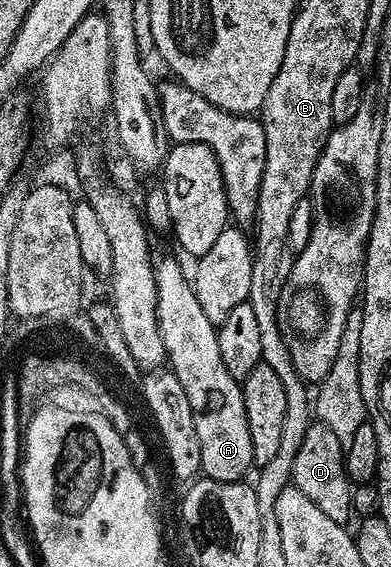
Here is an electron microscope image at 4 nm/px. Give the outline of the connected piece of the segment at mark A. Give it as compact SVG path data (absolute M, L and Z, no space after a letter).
M165 258L156 263L157 272L157 319L163 336L163 344L171 372L183 384L187 392L187 404L191 404L191 416L195 420L195 436L199 436L199 456L201 457L201 474L207 478L224 482L239 482L246 477L248 470L254 469L251 452L251 431L247 428L247 408L243 408L241 382L227 372L223 356L219 356L217 327L207 320L199 300L195 300L192 281L181 271L181 266L173 258Z

